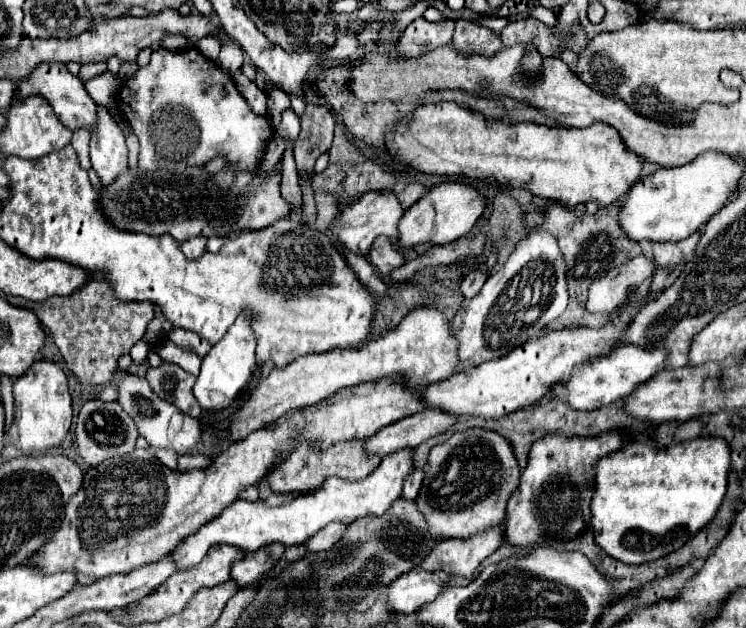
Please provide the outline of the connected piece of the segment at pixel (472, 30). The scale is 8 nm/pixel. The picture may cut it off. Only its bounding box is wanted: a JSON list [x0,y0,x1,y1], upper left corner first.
[451,19,503,55]

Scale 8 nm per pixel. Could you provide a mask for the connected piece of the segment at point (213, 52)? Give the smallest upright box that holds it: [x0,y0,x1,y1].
[197,37,221,59]

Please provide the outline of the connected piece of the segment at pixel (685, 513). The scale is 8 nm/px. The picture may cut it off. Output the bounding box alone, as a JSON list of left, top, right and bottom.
[589,435,729,565]

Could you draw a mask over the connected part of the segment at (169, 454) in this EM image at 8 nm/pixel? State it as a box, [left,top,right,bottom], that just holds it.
[155,449,177,469]

